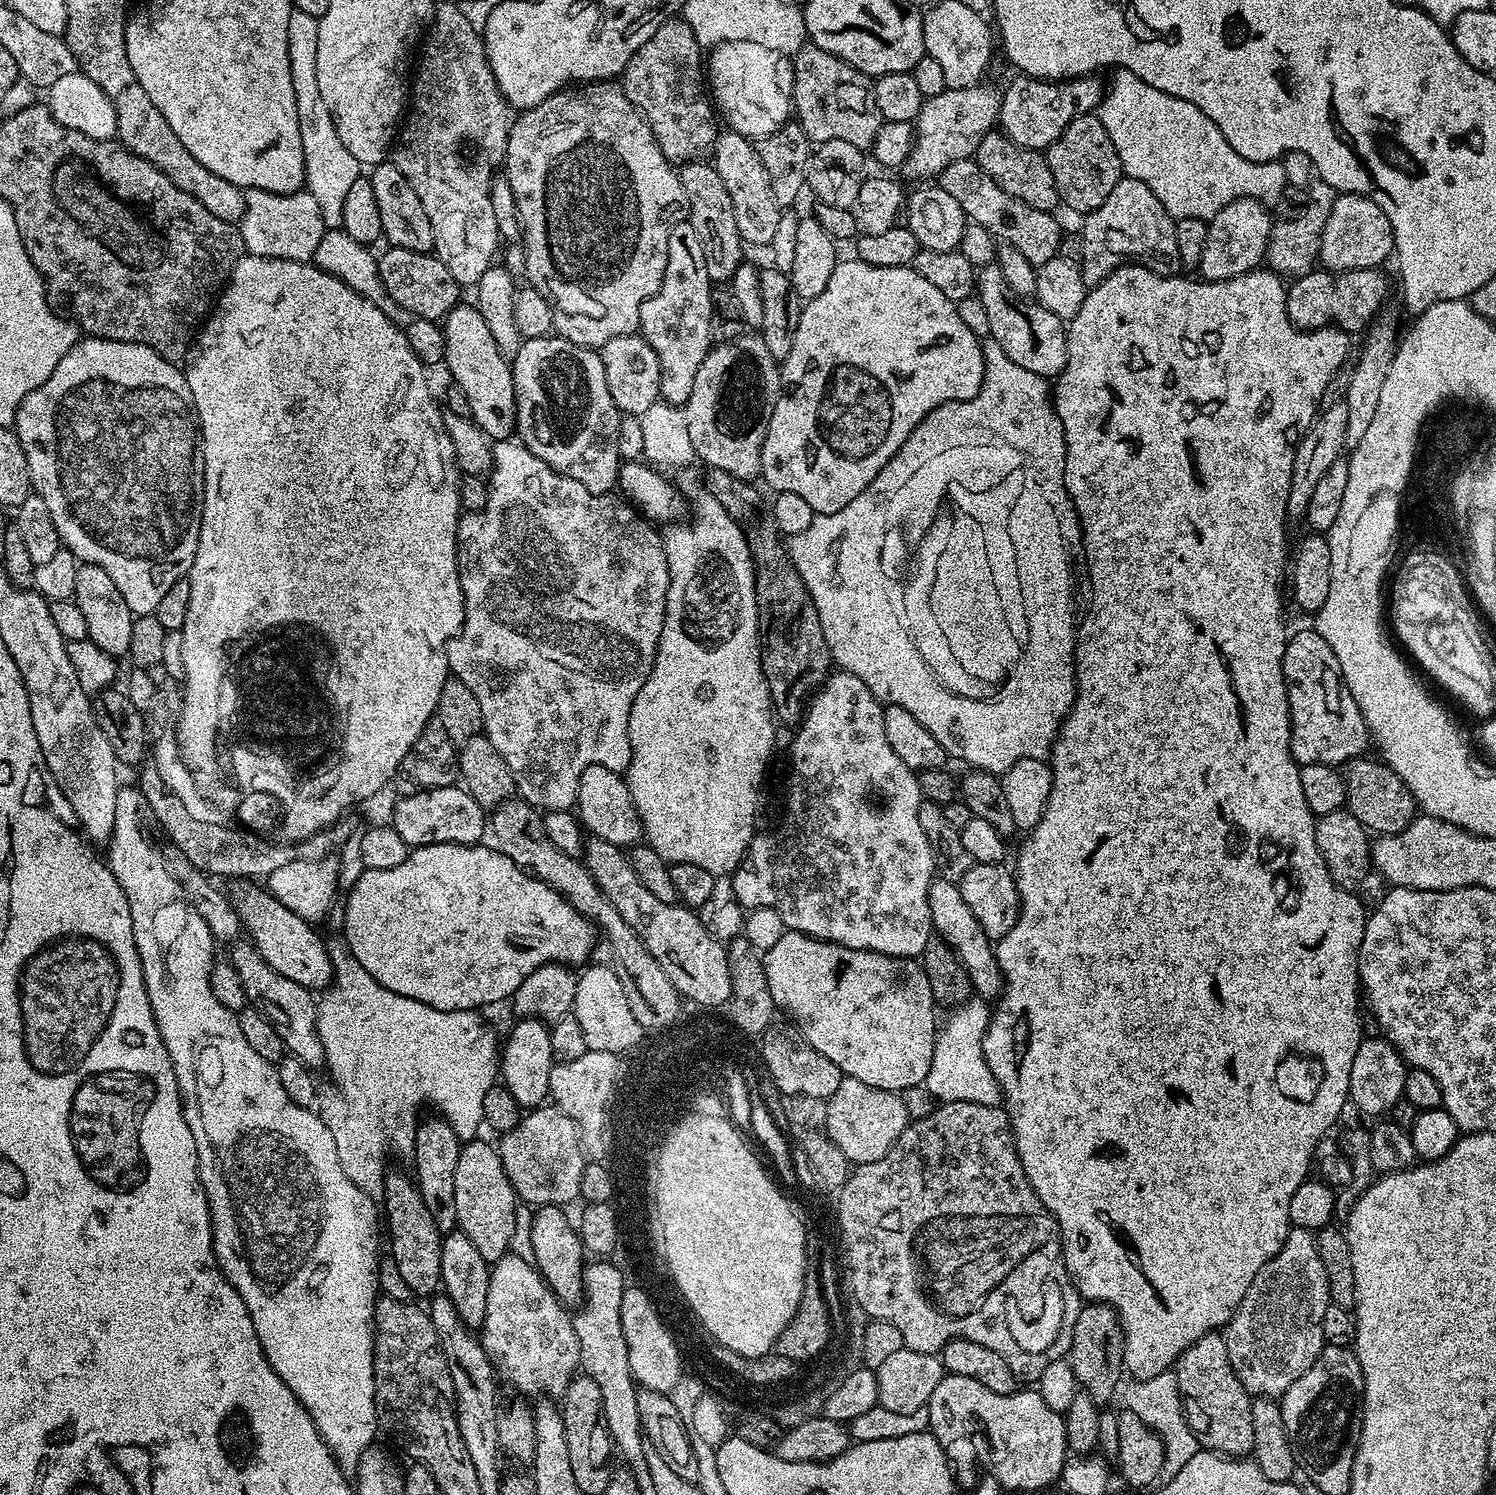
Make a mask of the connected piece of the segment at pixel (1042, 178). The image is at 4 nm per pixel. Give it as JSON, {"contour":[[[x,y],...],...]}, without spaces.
{"contour":[[[999,130],[986,133],[978,146],[974,157],[978,166],[994,178],[1006,194],[1026,202],[1026,206],[1034,206],[1034,210],[1055,213],[1061,207],[1060,195],[1054,186],[1054,174],[1050,174],[1050,166],[1043,151],[1018,146],[1010,137]]]}

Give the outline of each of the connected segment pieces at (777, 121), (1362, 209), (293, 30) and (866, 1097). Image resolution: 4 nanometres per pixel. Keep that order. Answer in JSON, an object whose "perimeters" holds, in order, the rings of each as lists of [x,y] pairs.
{"perimeters":[[[[722,42],[720,44],[715,45],[709,52],[710,58],[706,60],[706,76],[708,79],[708,86],[713,98],[713,101],[715,102],[715,105],[717,106],[717,109],[719,110],[719,113],[721,114],[721,117],[724,118],[728,122],[727,127],[736,133],[740,133],[740,135],[751,139],[751,140],[757,140],[762,137],[769,136],[772,133],[776,133],[778,129],[784,127],[784,125],[789,121],[789,118],[792,114],[792,108],[790,105],[790,94],[789,91],[784,87],[782,88],[780,84],[780,80],[778,78],[777,72],[774,70],[774,64],[770,60],[772,58],[771,51],[769,49],[766,49],[764,46],[759,45],[756,42]]],[[[1345,192],[1337,195],[1334,206],[1330,210],[1330,218],[1326,218],[1326,226],[1322,226],[1322,242],[1320,243],[1319,263],[1329,272],[1349,272],[1359,268],[1380,268],[1383,260],[1393,255],[1396,239],[1390,226],[1390,218],[1382,214],[1382,210],[1370,198],[1359,196],[1356,192]]],[[[295,10],[290,14],[288,27],[288,53],[290,54],[290,82],[294,82],[294,98],[298,106],[298,130],[302,130],[302,154],[304,155],[304,183],[306,191],[318,202],[318,210],[322,210],[325,225],[332,226],[342,218],[342,206],[346,202],[346,193],[354,182],[361,179],[362,165],[338,138],[338,130],[328,116],[326,102],[322,102],[322,94],[318,91],[318,26],[317,17],[302,14]]],[[[844,1076],[838,1082],[838,1090],[823,1105],[823,1131],[846,1154],[853,1166],[866,1162],[878,1162],[898,1142],[910,1123],[905,1097],[898,1092],[878,1090],[878,1086],[866,1086],[858,1078]]]]}

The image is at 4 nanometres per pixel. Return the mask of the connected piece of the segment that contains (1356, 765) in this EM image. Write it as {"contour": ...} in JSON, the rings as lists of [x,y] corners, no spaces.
{"contour":[[[1362,755],[1343,765],[1342,775],[1346,786],[1344,802],[1347,810],[1354,814],[1354,818],[1358,818],[1358,822],[1362,822],[1369,833],[1389,836],[1404,832],[1406,826],[1410,826],[1410,822],[1418,815],[1416,800],[1402,778],[1398,778],[1398,774],[1394,774],[1388,764],[1379,758],[1368,759],[1367,755]]]}

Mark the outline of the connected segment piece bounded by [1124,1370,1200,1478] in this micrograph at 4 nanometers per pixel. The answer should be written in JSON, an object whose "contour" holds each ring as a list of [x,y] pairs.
{"contour":[[[1169,1370],[1160,1375],[1154,1375],[1149,1379],[1131,1381],[1126,1390],[1125,1409],[1141,1418],[1142,1422],[1149,1425],[1163,1443],[1163,1475],[1170,1478],[1174,1473],[1182,1470],[1194,1454],[1200,1451],[1197,1439],[1189,1424],[1185,1422],[1184,1409],[1181,1406],[1181,1394],[1178,1390],[1178,1380],[1175,1371]]]}

